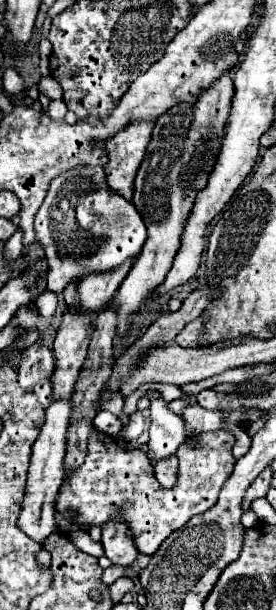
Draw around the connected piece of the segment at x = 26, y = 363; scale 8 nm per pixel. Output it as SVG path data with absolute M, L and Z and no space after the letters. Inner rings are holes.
M36 342L24 350L18 370L18 382L22 388L32 390L32 386L36 386L40 378L50 378L52 372L54 372L54 356L48 346Z

